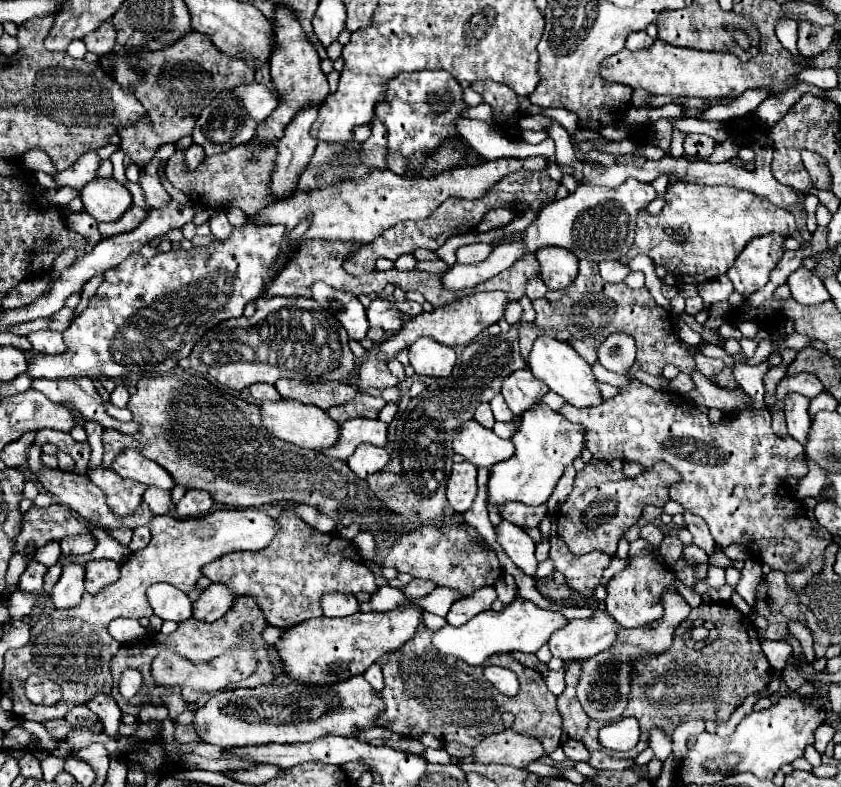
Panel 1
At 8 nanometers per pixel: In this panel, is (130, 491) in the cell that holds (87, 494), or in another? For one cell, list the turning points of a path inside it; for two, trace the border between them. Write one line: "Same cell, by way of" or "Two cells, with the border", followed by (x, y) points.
Two cells, with the border (88, 475), (90, 482), (95, 484), (97, 489), (101, 490), (101, 493), (104, 493), (105, 503), (113, 512)

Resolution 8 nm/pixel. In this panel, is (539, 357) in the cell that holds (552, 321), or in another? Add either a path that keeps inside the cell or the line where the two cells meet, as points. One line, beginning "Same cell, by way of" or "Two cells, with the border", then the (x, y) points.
Two cells, with the border (527, 363), (529, 362), (534, 342), (540, 336), (549, 336), (575, 348), (576, 352), (591, 365)

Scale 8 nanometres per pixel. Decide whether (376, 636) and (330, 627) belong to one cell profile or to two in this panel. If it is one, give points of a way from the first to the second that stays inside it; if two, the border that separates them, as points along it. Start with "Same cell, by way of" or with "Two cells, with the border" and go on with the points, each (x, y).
Same cell, by way of (351, 632)

